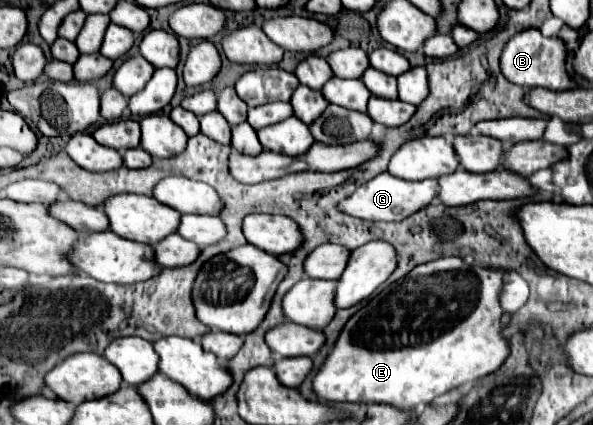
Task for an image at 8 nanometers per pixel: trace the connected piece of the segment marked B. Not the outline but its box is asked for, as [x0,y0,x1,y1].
[500,27,574,91]

